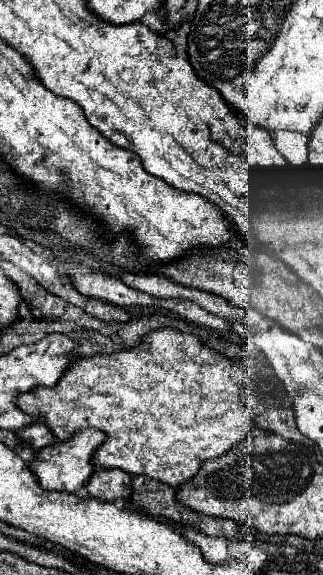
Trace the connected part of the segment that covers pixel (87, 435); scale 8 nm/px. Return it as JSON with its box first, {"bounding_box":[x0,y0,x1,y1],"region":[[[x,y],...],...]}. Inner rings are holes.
{"bounding_box":[30,429,106,493],"region":[[[80,429],[76,431],[68,441],[54,441],[48,447],[40,449],[34,459],[30,461],[30,469],[36,475],[38,483],[46,489],[46,491],[68,491],[68,493],[76,493],[80,487],[84,487],[84,483],[90,479],[94,467],[92,467],[92,455],[96,451],[96,447],[102,445],[106,437],[100,435],[98,429]]]}

